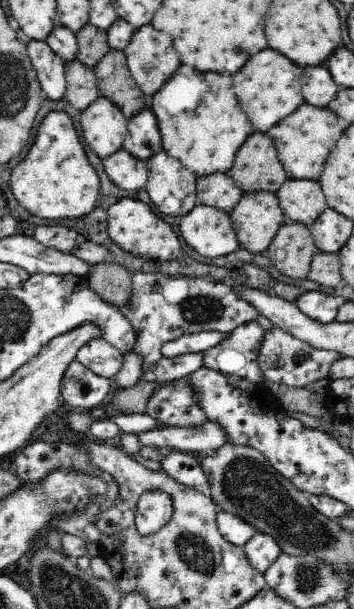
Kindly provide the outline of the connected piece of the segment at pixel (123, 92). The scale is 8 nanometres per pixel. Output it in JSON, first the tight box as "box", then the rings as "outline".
{"box":[92,48,151,118],"outline":[[[110,48],[92,71],[97,78],[100,95],[119,106],[127,118],[133,117],[143,107],[151,107],[151,96],[139,91],[139,86],[131,77],[123,50]]]}

